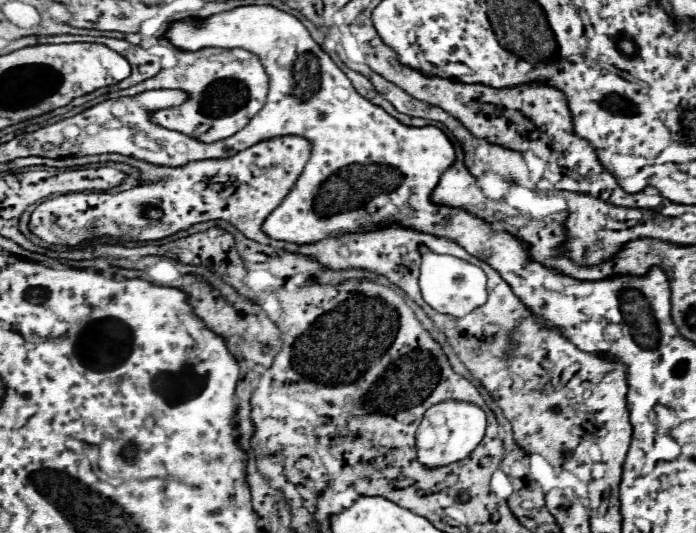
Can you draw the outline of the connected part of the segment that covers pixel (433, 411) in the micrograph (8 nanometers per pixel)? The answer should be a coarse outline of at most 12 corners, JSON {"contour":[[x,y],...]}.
{"contour":[[440,402],[416,432],[418,462],[440,468],[480,444],[486,414]]}

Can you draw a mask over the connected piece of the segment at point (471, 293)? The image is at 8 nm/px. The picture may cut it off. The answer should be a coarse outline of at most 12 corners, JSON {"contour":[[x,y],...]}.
{"contour":[[422,254],[420,290],[438,312],[482,306],[486,274],[460,258]]}

